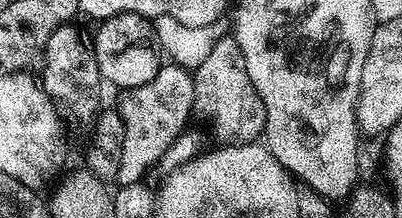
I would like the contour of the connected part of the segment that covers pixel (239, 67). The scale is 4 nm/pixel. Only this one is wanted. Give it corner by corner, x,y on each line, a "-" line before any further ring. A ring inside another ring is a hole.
233,35
221,36
212,54
192,72
194,78
194,112
202,120
210,120
217,143
222,146
255,143
265,133
266,111
260,94
248,78
244,54

